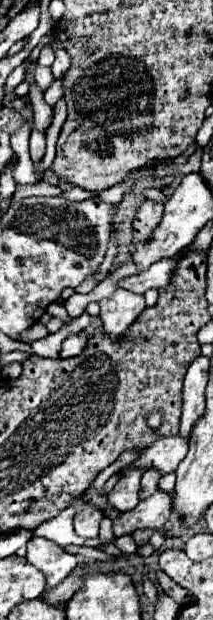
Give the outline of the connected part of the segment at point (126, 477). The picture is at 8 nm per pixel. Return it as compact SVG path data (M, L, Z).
M123 469L123 471L119 471L119 481L113 487L113 491L107 495L107 499L121 513L131 511L139 503L141 475L143 475L143 469Z

